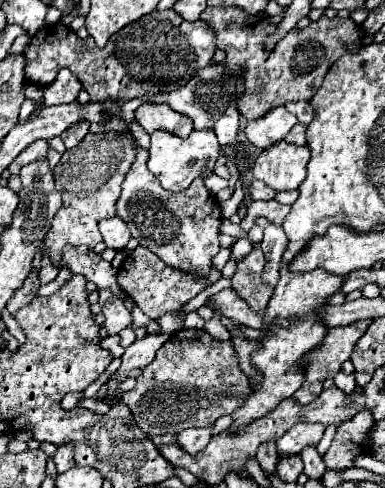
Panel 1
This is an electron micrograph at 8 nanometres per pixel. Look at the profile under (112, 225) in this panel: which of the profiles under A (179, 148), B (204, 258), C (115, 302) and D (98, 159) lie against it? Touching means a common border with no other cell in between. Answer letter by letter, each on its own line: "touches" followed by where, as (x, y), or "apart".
A: apart
B: touches (124, 223)
C: apart
D: touches (98, 224)

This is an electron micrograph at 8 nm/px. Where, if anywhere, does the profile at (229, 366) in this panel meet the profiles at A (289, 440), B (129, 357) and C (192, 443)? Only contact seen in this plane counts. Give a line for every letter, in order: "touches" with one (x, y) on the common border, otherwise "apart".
A: apart
B: touches (156, 352)
C: touches (195, 427)

